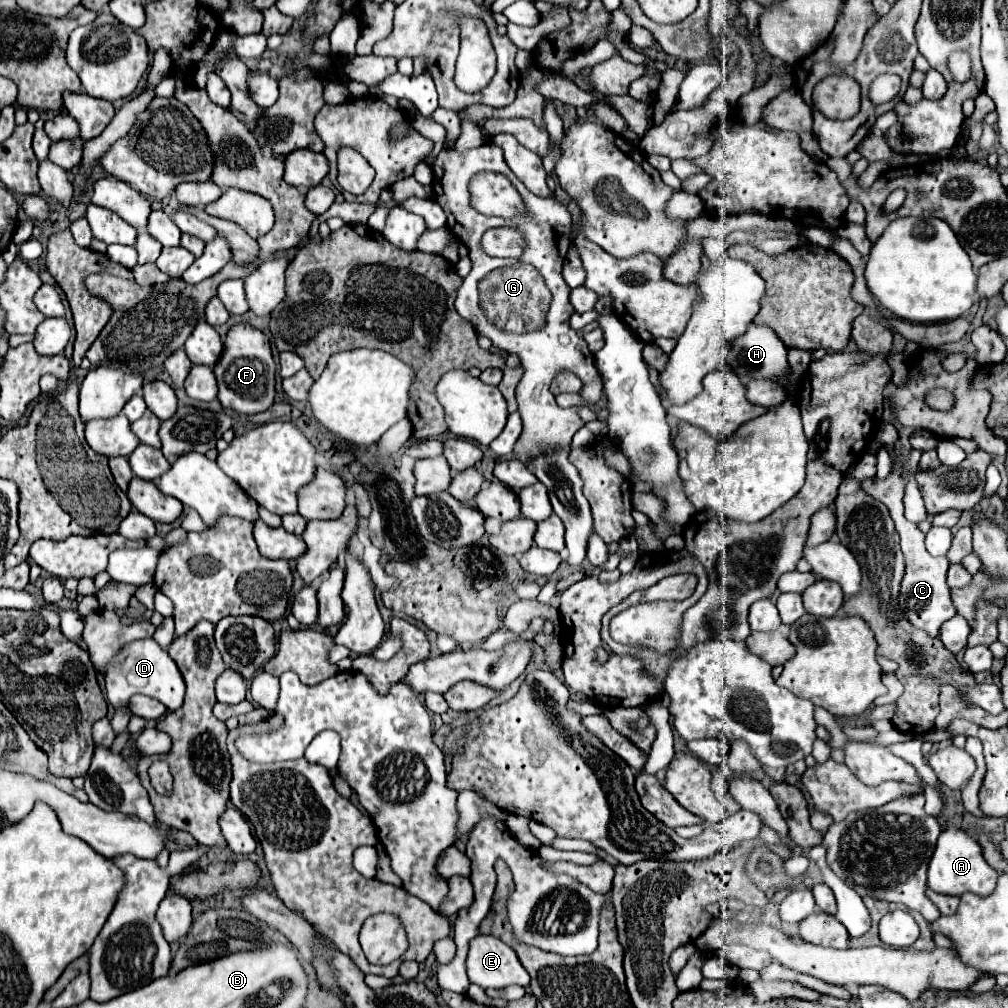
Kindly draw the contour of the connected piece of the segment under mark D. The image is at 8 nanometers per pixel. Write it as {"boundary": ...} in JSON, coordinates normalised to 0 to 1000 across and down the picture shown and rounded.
{"boundary":[[[137,634],[137,636],[125,638],[113,650],[113,654],[105,660],[103,678],[105,678],[105,691],[115,705],[111,711],[111,721],[113,721],[115,729],[127,721],[125,701],[127,701],[127,693],[133,688],[145,688],[147,691],[155,691],[159,697],[163,697],[167,701],[167,705],[173,705],[181,699],[183,684],[185,684],[175,658],[169,654],[167,646],[161,644],[153,634]]]}

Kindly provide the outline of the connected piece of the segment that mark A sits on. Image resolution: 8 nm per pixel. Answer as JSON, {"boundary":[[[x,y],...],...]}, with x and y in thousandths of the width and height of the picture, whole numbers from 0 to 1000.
{"boundary":[[[942,820],[933,826],[929,844],[923,852],[921,858],[921,880],[929,886],[938,886],[938,888],[954,888],[958,884],[968,886],[968,888],[982,888],[988,882],[988,872],[990,866],[976,854],[974,850],[974,840],[970,834],[956,824]]]}

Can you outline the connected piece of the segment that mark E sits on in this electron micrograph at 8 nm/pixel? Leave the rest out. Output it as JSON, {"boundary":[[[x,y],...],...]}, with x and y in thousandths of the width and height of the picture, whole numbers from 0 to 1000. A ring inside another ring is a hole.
{"boundary":[[[474,928],[466,934],[462,959],[466,975],[480,981],[500,981],[504,977],[524,979],[526,975],[526,967],[518,959],[514,947],[490,928]]]}

